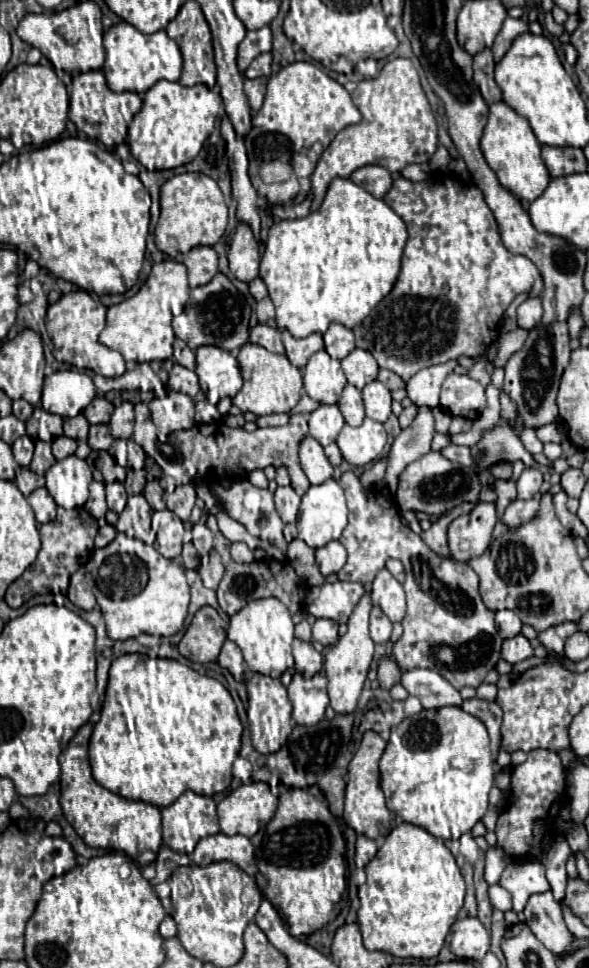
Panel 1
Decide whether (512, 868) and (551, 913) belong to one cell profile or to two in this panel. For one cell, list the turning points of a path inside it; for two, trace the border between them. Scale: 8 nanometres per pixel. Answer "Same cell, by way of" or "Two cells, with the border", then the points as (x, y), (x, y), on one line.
Two cells, with the border (522, 911), (525, 908), (525, 905), (527, 904), (529, 897), (533, 895), (533, 893), (542, 893), (543, 891), (548, 891), (550, 888)

